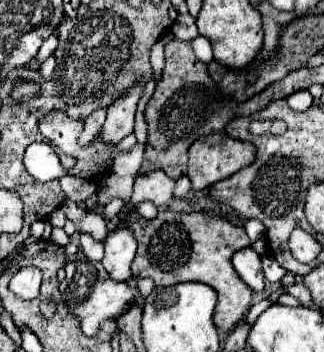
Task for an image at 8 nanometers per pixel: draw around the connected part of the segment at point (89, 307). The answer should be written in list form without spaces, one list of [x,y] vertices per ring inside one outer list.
[[[82,250],[64,268],[66,268],[66,278],[60,282],[62,300],[66,302],[70,312],[80,318],[82,330],[88,336],[96,334],[106,318],[118,318],[136,302],[136,288],[132,288],[126,282],[122,286],[122,284],[110,280],[104,266],[100,262],[88,260]]]

